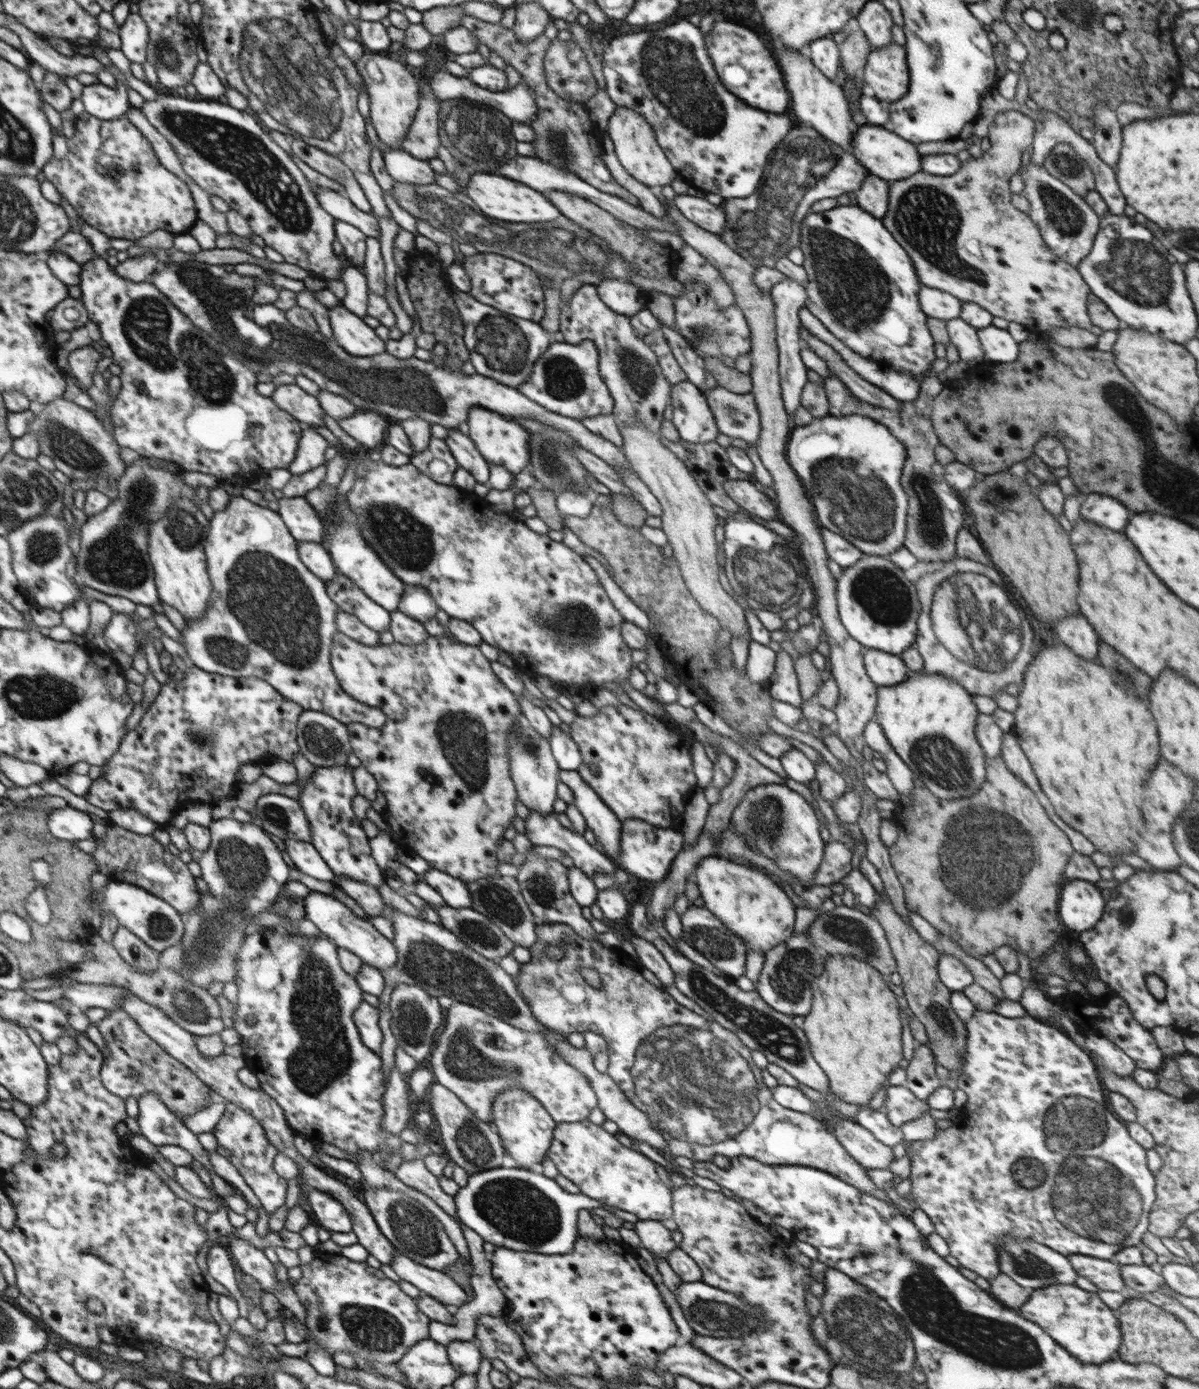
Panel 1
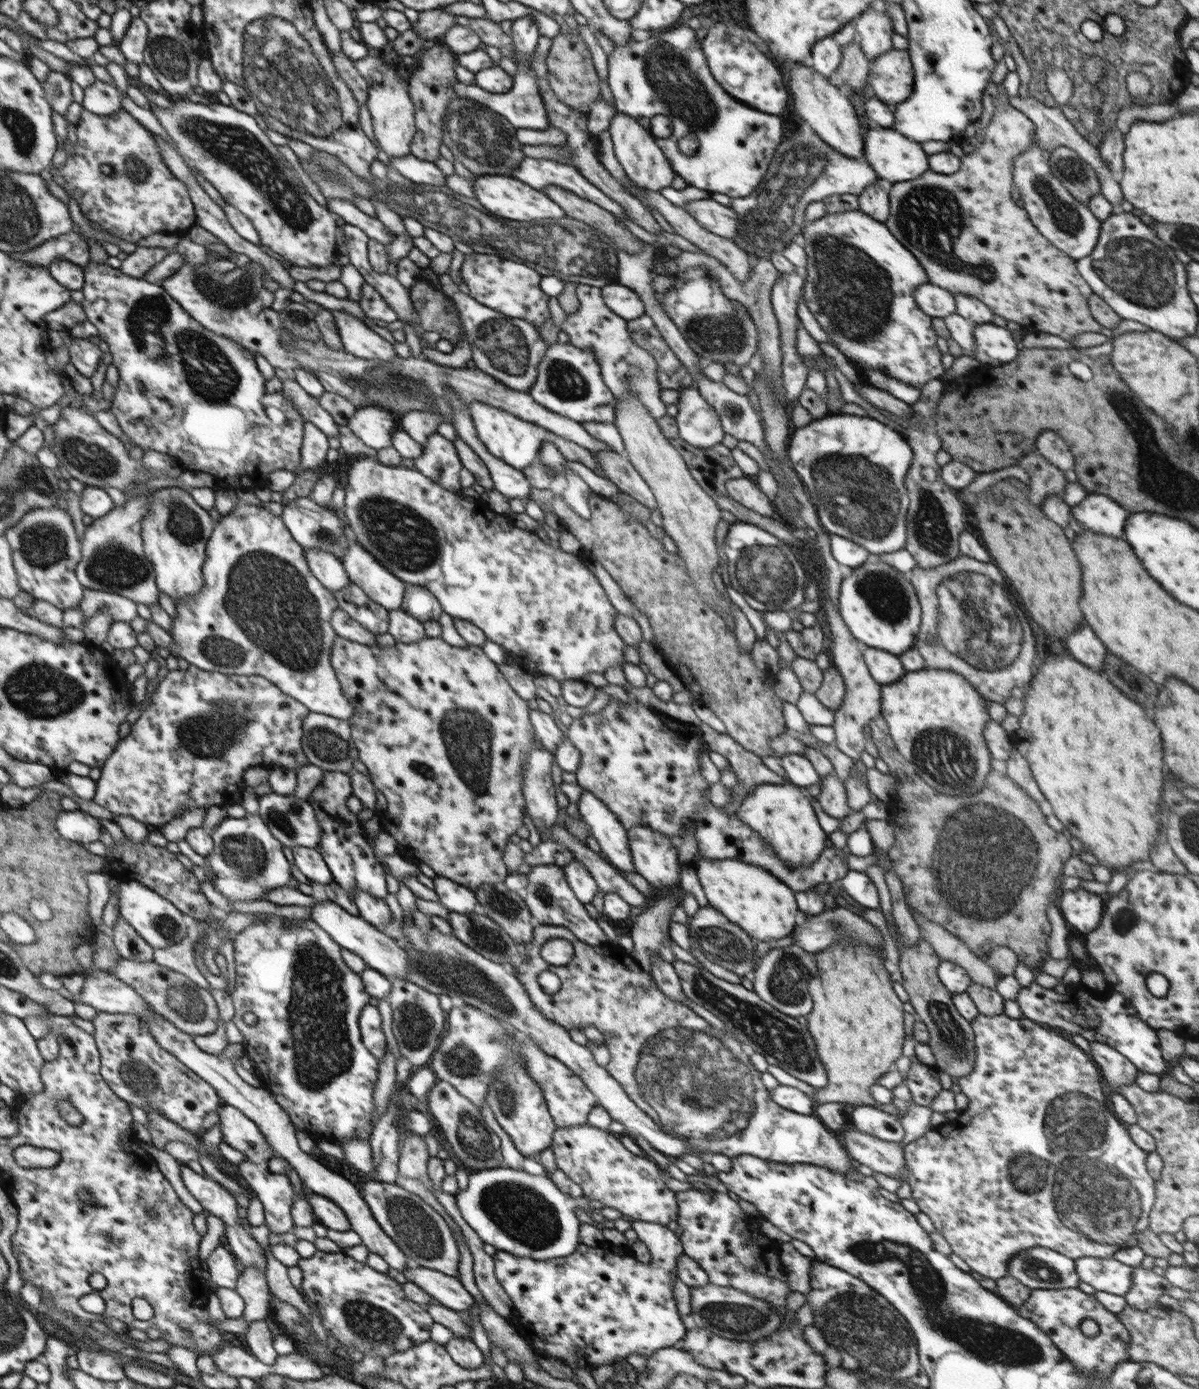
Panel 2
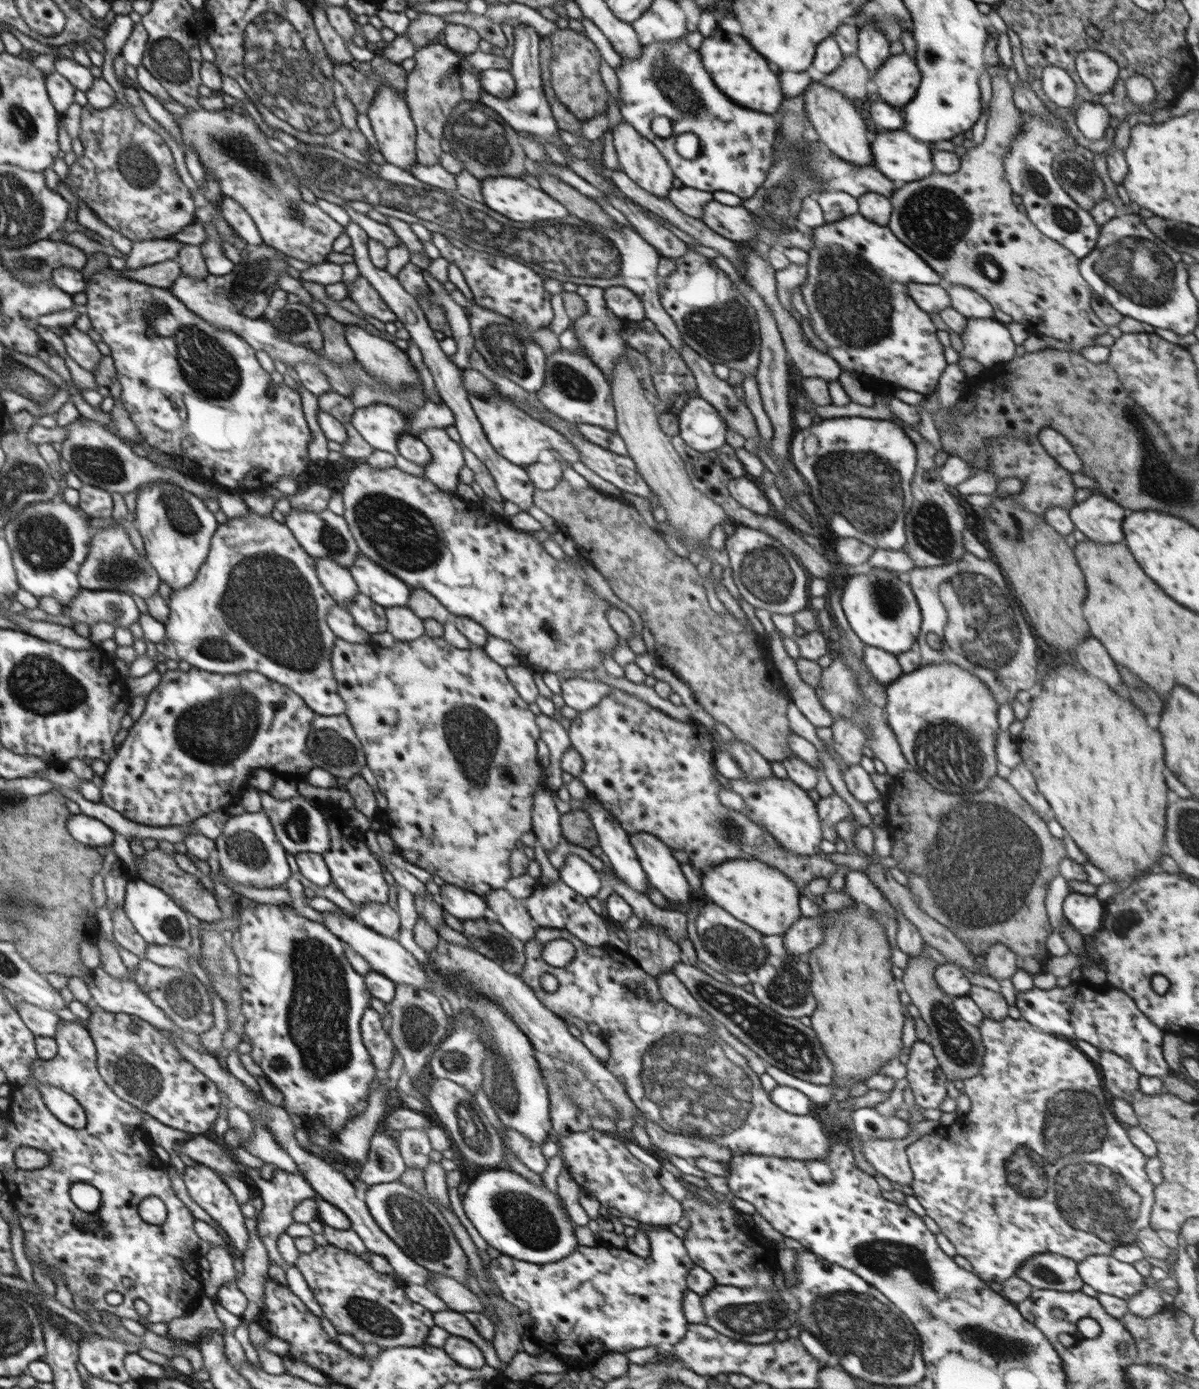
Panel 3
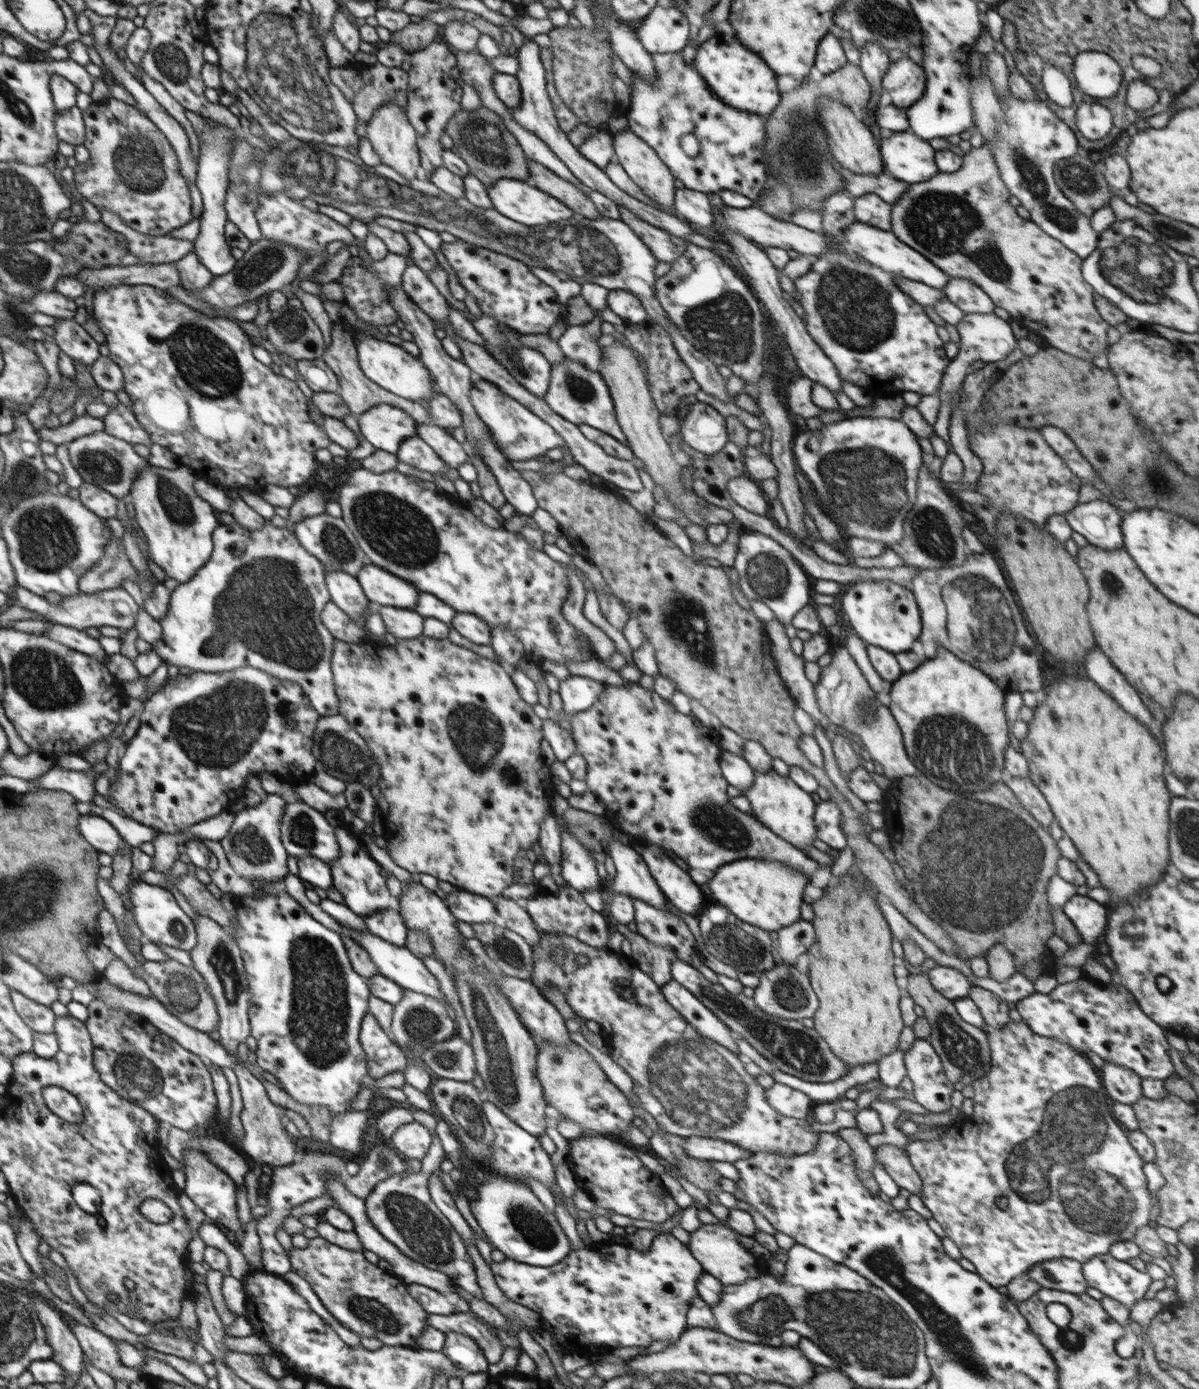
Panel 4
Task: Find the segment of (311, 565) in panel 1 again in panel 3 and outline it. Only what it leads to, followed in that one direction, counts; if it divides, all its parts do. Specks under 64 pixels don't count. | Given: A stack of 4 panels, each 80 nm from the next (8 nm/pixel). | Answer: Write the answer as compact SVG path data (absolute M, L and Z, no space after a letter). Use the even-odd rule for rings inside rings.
M328 558L314 559L314 562L316 562L314 570L316 570L318 580L332 599L342 608L352 605L359 589L349 570L336 565L334 560Z

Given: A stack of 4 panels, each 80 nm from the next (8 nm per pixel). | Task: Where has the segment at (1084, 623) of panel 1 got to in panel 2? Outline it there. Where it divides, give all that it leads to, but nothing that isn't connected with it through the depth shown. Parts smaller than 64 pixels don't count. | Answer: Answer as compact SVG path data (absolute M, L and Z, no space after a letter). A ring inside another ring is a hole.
M1084 626L1078 632L1068 636L1068 648L1078 662L1082 662L1082 664L1086 664L1098 672L1104 670L1106 648L1088 626Z

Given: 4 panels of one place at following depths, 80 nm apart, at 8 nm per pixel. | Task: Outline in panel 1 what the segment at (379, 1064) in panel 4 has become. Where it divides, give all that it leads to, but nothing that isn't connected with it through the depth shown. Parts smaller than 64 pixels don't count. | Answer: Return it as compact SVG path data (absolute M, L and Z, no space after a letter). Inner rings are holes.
M362 1001L359 1008L354 1011L353 1022L361 1036L361 1042L376 1055L381 1050L383 1034L378 1026L379 1008Z

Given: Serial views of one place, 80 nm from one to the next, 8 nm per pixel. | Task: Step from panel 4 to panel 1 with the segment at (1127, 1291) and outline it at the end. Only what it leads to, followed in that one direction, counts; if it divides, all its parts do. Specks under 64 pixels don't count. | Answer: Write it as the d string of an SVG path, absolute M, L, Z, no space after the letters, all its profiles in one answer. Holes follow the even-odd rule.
M1071 1254L1068 1258L1077 1274L1087 1278L1098 1290L1118 1293L1123 1290L1121 1266L1114 1259L1107 1261L1082 1254Z

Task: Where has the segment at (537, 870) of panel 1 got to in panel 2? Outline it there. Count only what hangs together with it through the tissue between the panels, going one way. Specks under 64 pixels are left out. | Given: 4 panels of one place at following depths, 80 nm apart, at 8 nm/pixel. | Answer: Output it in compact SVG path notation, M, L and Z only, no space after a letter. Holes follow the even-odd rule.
M540 864L525 875L528 877L528 886L525 888L523 899L534 918L535 924L564 926L571 930L571 933L578 937L578 940L590 946L608 943L606 934L596 919L590 917L584 903L578 900L574 891L569 887L562 867L553 864Z

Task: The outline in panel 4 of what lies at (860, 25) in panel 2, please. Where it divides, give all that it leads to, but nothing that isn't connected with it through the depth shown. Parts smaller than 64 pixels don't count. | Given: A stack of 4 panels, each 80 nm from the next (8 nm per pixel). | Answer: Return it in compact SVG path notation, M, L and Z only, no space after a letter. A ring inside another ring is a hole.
M867 42L860 49L859 66L869 85L872 87L878 85L878 91L881 91L880 83L890 67L888 51L884 51L877 42Z

